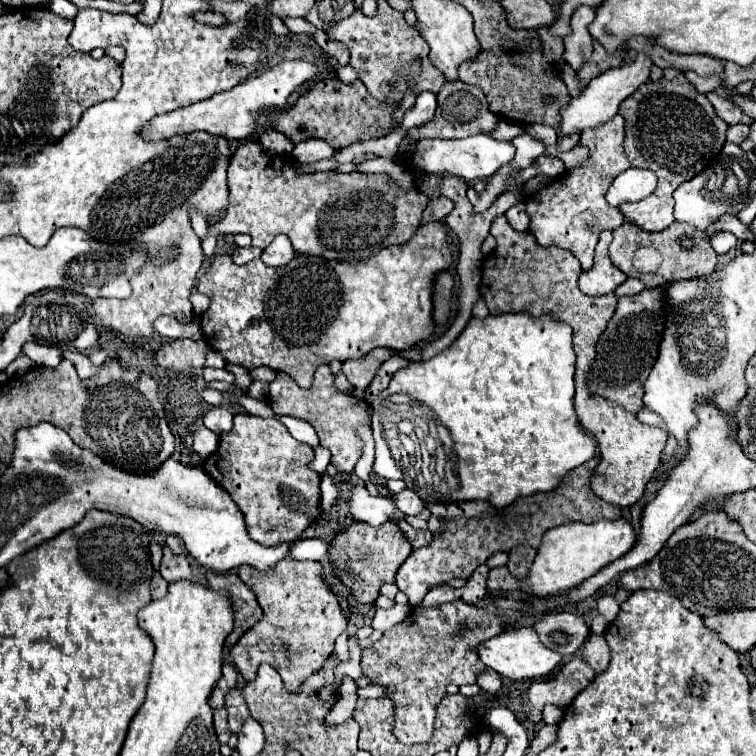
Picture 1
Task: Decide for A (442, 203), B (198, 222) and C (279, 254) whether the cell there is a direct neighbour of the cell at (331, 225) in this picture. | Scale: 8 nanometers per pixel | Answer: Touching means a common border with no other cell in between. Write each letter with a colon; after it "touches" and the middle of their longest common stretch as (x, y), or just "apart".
A: touches (422, 212)
B: touches (206, 231)
C: touches (288, 240)

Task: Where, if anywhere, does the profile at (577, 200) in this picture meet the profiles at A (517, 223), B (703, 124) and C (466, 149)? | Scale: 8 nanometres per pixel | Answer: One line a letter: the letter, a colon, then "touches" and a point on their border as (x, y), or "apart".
A: touches (526, 213)
B: touches (624, 139)
C: apart

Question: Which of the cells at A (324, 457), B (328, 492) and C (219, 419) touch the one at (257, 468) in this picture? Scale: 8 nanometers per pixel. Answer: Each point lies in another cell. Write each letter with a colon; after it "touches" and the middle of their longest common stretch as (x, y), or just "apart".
A: touches (310, 461)
B: touches (319, 496)
C: touches (231, 428)

